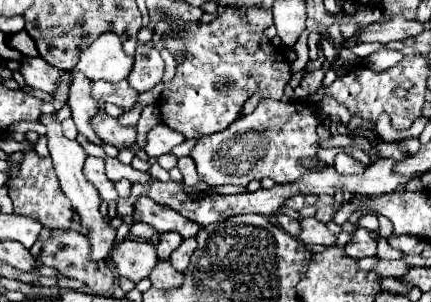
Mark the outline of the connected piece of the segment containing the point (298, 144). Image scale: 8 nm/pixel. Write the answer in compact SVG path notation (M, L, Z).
M261 99L253 113L243 115L237 121L233 121L233 125L229 125L229 129L223 129L221 133L213 133L209 137L201 137L191 151L191 157L197 165L197 173L199 173L201 181L207 185L227 185L231 181L239 181L239 183L231 183L231 185L245 187L249 181L263 179L263 177L271 177L277 185L287 185L291 181L299 181L307 171L311 171L309 167L303 167L305 159L317 159L319 163L315 169L325 169L325 161L321 161L317 155L317 151L319 151L317 125L319 125L317 109L307 101L283 103L277 99Z

